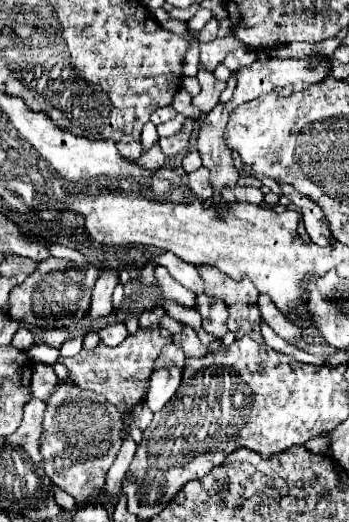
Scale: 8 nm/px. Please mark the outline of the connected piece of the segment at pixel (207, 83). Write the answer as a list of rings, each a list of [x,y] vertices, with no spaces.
[[[199,71],[197,79],[201,85],[201,93],[193,97],[193,105],[201,111],[201,115],[207,115],[213,107],[219,105],[219,95],[225,89],[225,83],[217,81],[209,71]]]

